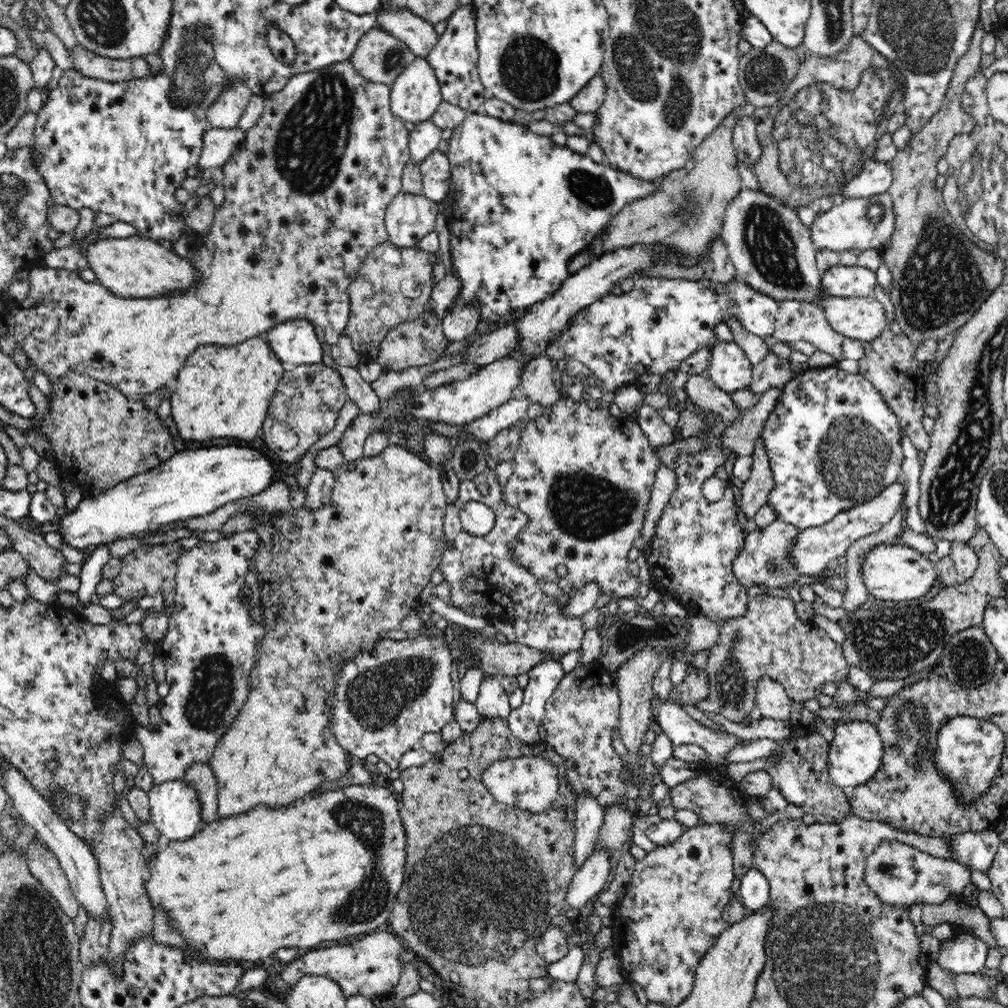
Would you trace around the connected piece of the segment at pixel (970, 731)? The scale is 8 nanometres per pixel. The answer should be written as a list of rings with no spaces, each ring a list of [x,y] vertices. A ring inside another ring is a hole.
[[[973,716],[949,718],[936,734],[937,745],[933,763],[939,774],[948,780],[959,804],[976,804],[978,799],[997,781],[1005,748],[1005,736],[990,719]]]

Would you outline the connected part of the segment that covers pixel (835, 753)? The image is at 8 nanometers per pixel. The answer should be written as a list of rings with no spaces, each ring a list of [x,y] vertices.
[[[841,721],[834,724],[835,737],[829,746],[828,773],[832,781],[842,790],[852,791],[868,784],[876,772],[882,768],[884,743],[878,729],[869,721]]]

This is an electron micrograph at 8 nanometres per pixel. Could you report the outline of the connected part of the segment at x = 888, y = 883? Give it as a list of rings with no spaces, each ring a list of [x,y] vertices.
[[[898,836],[891,838],[884,838],[878,847],[876,847],[872,854],[867,858],[866,876],[864,881],[872,890],[880,897],[882,902],[893,904],[894,906],[910,906],[910,904],[942,904],[948,898],[962,895],[963,891],[969,883],[971,883],[971,872],[968,867],[960,865],[958,861],[952,859],[945,859],[938,856],[932,856],[926,852],[922,852],[909,844],[904,844],[902,839]]]

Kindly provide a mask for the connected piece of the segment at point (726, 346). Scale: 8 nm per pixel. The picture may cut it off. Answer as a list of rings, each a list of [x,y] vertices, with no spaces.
[[[718,341],[711,350],[711,361],[706,372],[712,382],[727,393],[747,387],[752,380],[753,364],[734,342]]]

